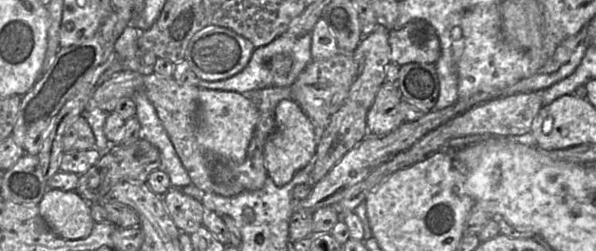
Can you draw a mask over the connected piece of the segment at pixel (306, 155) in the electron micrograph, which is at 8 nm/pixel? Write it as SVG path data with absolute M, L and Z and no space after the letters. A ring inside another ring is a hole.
M281 100L274 109L275 129L264 145L265 168L278 187L286 185L295 173L305 167L315 155L313 125L307 115L293 100Z

